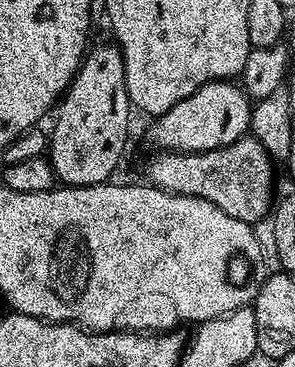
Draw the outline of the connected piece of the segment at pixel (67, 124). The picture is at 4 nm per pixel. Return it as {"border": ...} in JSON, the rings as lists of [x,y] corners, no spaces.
{"border":[[[92,45],[86,51],[79,71],[58,103],[55,127],[49,130],[51,167],[56,179],[65,186],[96,186],[107,182],[127,150],[127,125],[133,107],[125,84],[123,54],[118,45],[110,45]]]}

